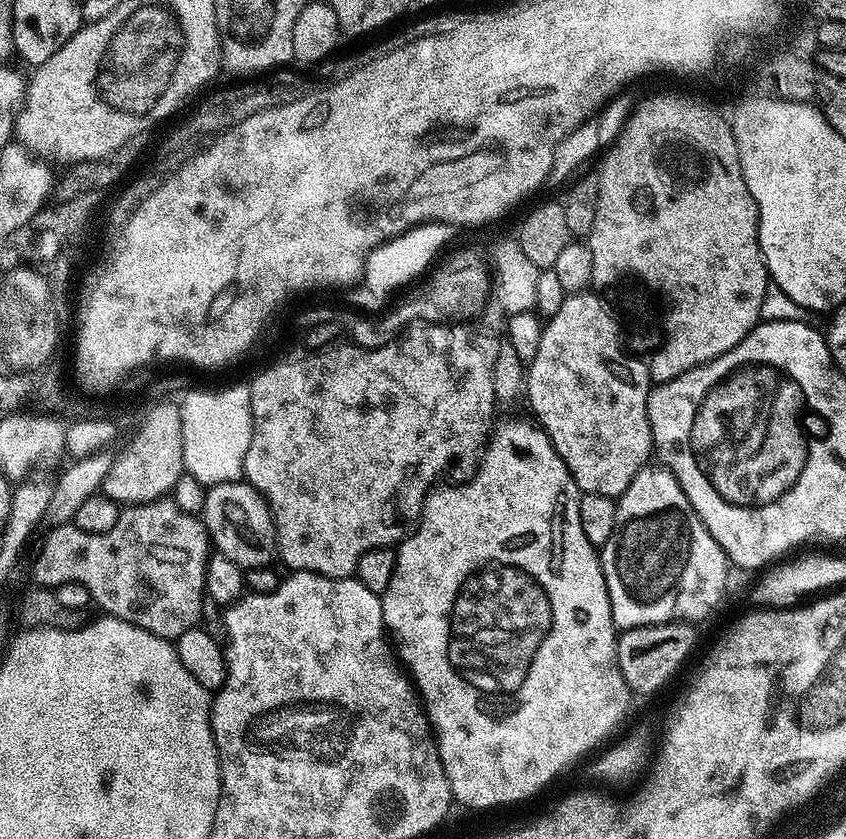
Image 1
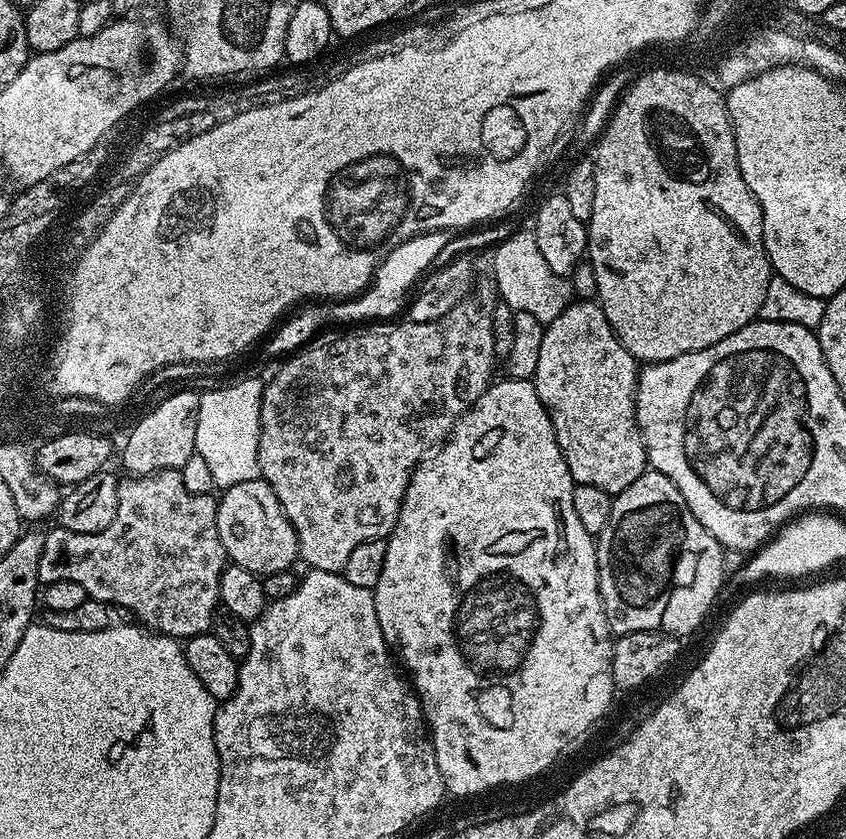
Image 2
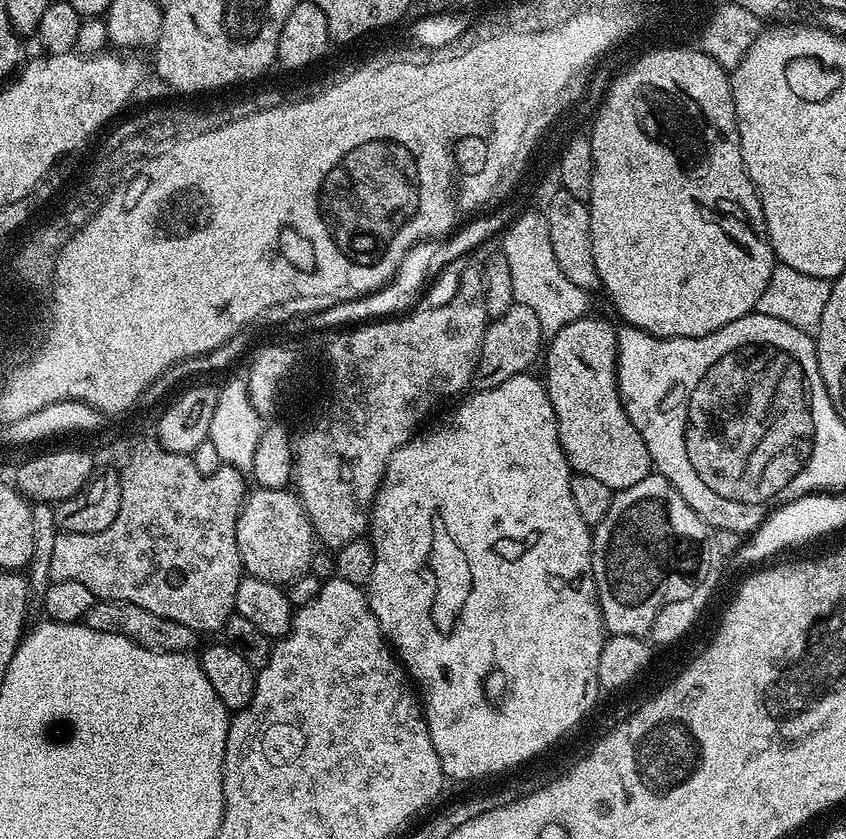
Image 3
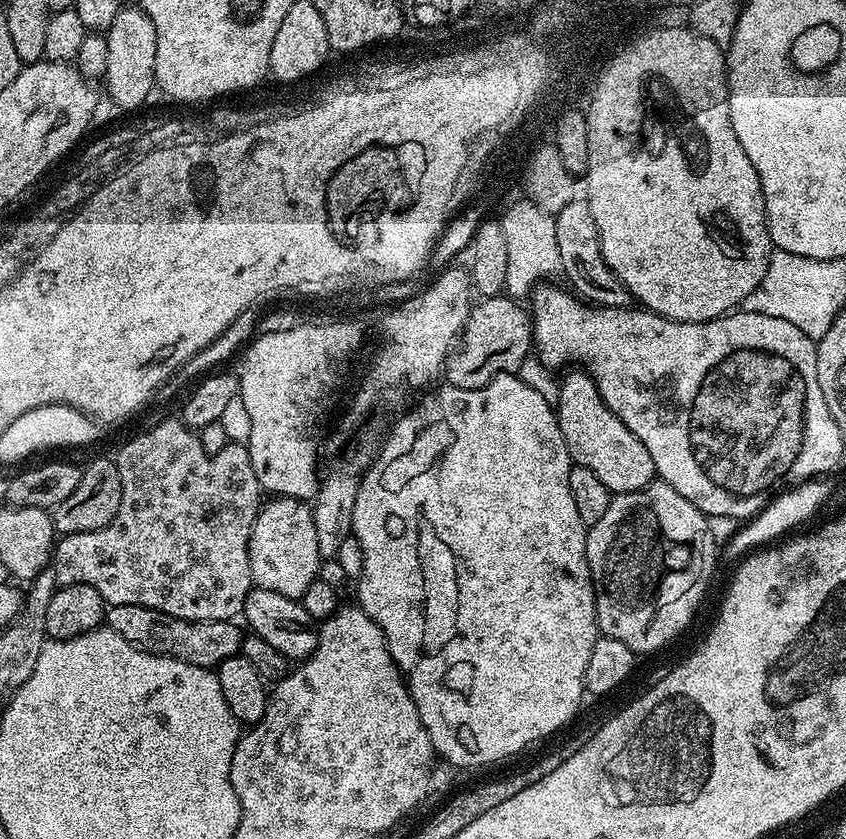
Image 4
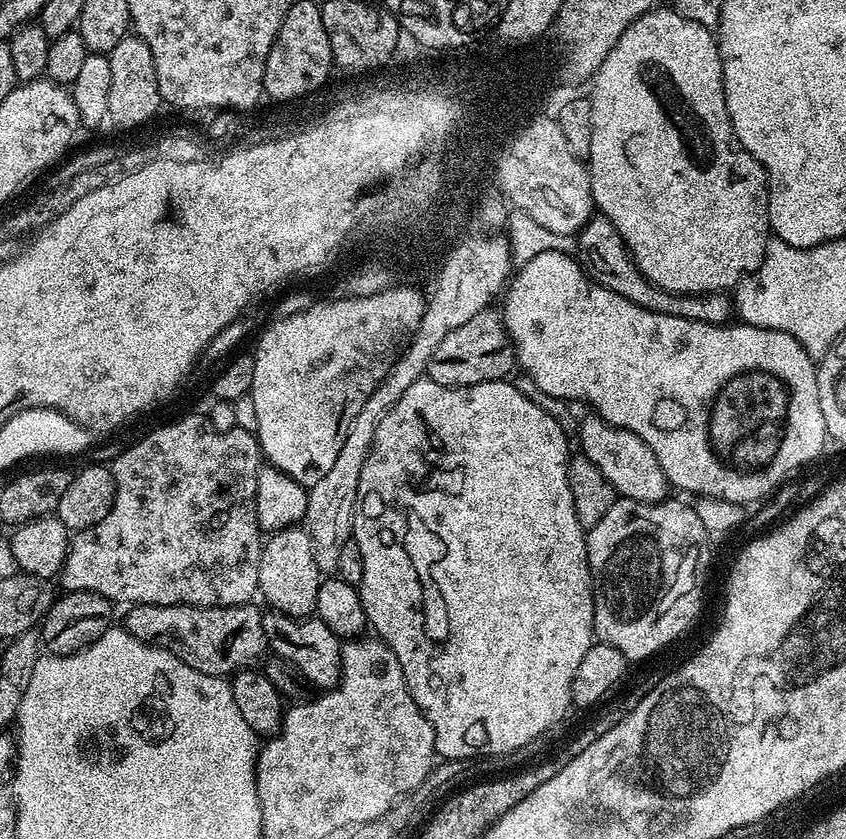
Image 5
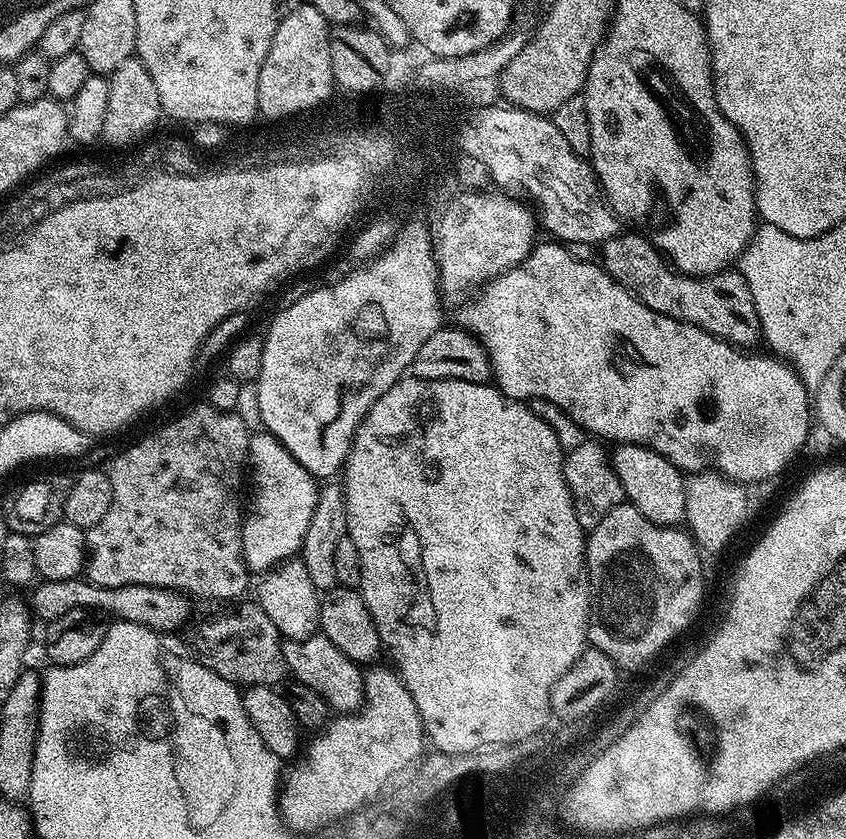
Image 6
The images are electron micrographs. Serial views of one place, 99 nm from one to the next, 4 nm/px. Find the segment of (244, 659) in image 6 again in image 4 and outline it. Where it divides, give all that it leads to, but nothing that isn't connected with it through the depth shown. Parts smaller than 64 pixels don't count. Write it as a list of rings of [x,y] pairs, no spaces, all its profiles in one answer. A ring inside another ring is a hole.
[[[113,604],[106,612],[106,627],[130,642],[133,648],[155,656],[169,656],[190,666],[215,669],[226,658],[237,655],[245,633],[231,620],[183,620],[146,606]]]

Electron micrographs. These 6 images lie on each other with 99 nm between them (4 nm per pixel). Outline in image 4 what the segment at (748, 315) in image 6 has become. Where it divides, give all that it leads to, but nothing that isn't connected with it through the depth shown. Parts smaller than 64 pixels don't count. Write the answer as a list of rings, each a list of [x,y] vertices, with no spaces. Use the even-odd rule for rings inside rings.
[[[575,198],[568,202],[555,215],[558,230],[558,254],[560,255],[560,272],[569,280],[571,291],[575,295],[602,308],[626,308],[633,303],[632,295],[626,286],[606,266],[600,249],[600,238],[596,233],[594,214],[590,214],[587,199]]]

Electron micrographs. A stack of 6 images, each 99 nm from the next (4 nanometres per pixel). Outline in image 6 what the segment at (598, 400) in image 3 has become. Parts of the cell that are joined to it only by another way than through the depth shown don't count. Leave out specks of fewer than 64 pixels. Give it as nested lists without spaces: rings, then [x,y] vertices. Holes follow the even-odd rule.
[[[616,444],[611,449],[614,472],[622,482],[624,499],[633,504],[650,522],[680,526],[686,516],[686,476],[662,454],[637,444]]]

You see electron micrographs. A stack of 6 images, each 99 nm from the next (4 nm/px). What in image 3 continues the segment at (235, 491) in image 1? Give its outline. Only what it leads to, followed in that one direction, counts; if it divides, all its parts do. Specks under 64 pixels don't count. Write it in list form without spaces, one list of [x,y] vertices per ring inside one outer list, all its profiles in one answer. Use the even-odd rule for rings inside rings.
[[[259,486],[253,489],[245,495],[236,523],[240,560],[247,575],[287,586],[311,569],[308,567],[312,564],[312,551],[318,548],[318,537],[295,491]]]

